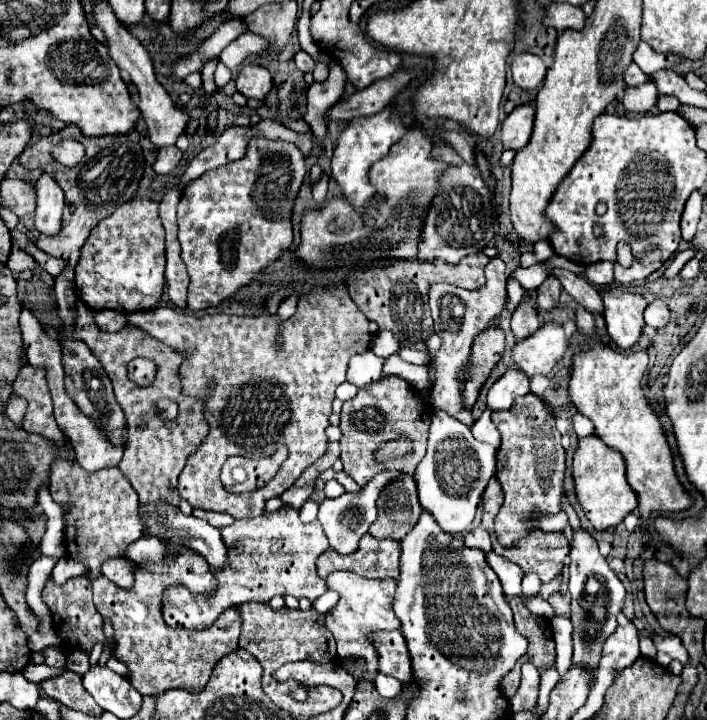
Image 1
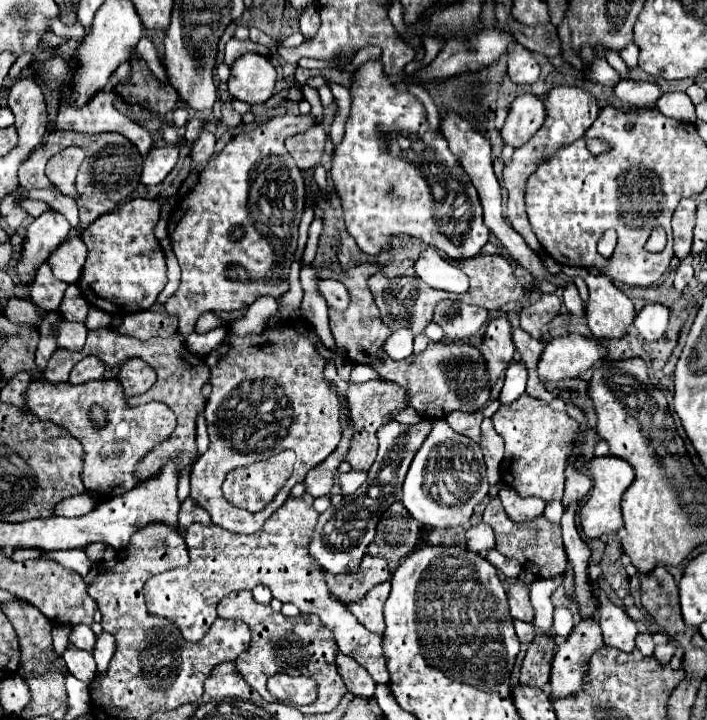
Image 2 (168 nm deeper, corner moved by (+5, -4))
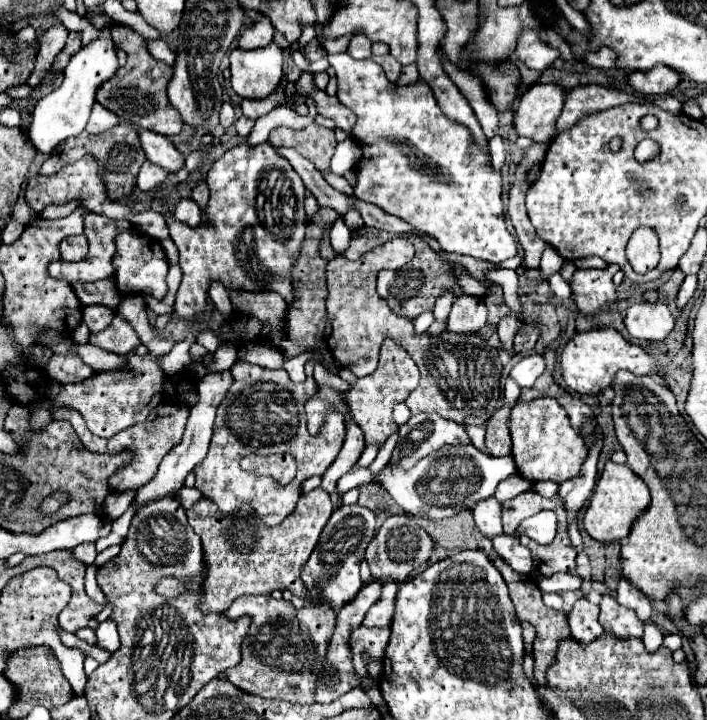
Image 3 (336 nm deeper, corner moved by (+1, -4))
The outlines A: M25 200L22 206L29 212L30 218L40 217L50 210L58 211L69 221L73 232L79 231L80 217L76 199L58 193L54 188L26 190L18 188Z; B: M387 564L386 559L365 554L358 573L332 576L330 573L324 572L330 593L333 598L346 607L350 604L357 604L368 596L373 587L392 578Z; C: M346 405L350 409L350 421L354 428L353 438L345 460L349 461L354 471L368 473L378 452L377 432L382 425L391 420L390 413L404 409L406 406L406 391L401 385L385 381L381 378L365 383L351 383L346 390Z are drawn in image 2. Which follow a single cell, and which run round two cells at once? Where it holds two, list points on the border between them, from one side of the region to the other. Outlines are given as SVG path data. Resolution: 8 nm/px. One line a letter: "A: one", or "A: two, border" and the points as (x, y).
A: two, border (25, 199), (29, 197), (43, 200), (52, 209)
B: one
C: one

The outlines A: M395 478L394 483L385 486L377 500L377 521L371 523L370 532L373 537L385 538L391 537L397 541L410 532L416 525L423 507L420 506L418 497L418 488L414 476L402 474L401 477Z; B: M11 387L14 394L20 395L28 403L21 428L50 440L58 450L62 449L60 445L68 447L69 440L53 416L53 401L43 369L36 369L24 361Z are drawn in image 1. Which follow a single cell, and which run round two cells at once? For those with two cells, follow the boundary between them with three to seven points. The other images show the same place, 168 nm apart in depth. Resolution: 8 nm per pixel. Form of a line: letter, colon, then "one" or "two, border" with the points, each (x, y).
A: one
B: one

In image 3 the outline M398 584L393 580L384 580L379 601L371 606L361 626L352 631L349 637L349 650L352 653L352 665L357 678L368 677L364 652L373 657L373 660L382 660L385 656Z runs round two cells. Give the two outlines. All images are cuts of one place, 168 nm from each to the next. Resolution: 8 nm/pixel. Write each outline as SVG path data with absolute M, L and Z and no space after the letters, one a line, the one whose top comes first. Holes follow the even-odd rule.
M384 580L379 601L365 614L363 626L369 628L390 628L395 608L395 597L398 590L398 582Z
M363 624L352 631L349 637L349 650L352 653L352 665L357 678L368 677L363 654L367 652L373 660L382 660L388 645L390 628L369 628Z

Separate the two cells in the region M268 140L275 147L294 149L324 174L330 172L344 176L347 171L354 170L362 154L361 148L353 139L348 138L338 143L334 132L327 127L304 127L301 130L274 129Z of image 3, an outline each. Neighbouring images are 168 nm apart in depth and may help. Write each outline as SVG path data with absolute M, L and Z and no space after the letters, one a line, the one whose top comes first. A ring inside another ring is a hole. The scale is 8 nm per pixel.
M327 127L274 129L268 140L275 147L294 149L324 174L330 172L331 158L338 145L334 132Z
M345 139L336 145L334 155L330 162L330 173L344 176L349 170L354 170L359 158L361 158L361 148L353 139Z

